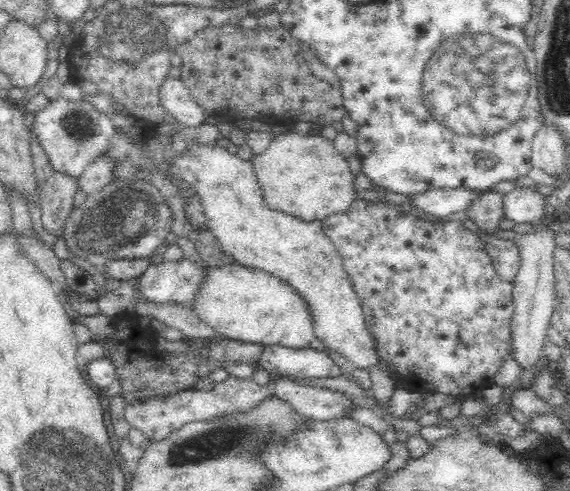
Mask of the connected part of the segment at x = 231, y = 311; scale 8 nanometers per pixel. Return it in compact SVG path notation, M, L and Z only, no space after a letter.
M229 260L220 267L212 264L206 270L193 306L193 314L200 321L228 339L292 349L310 347L316 339L315 316L300 292L276 274Z

